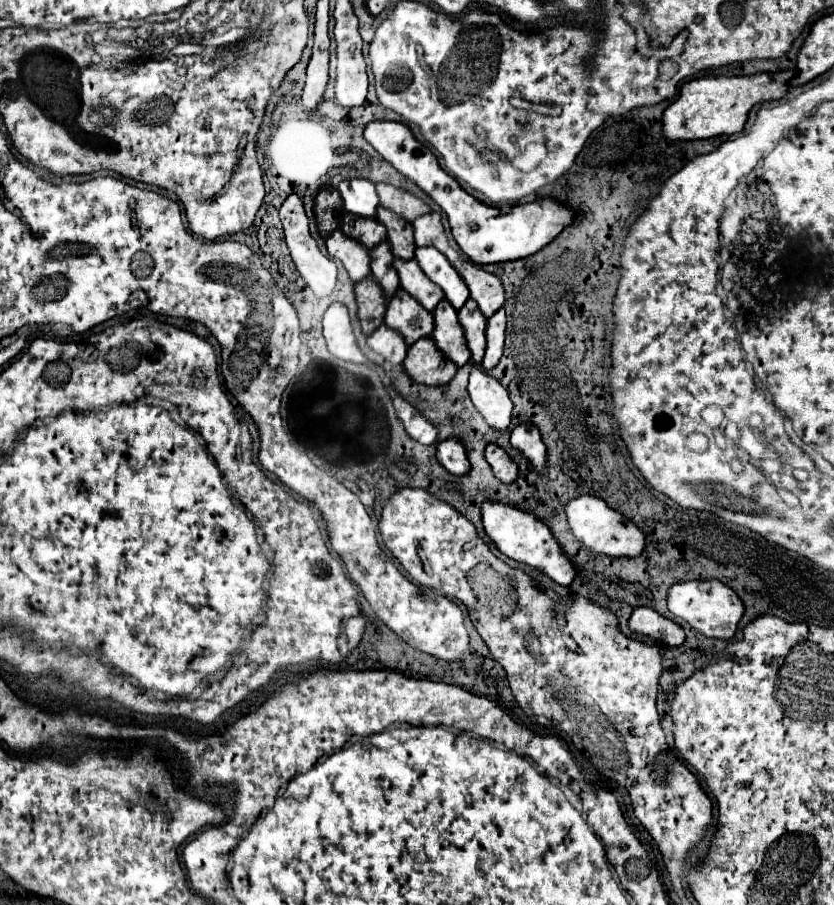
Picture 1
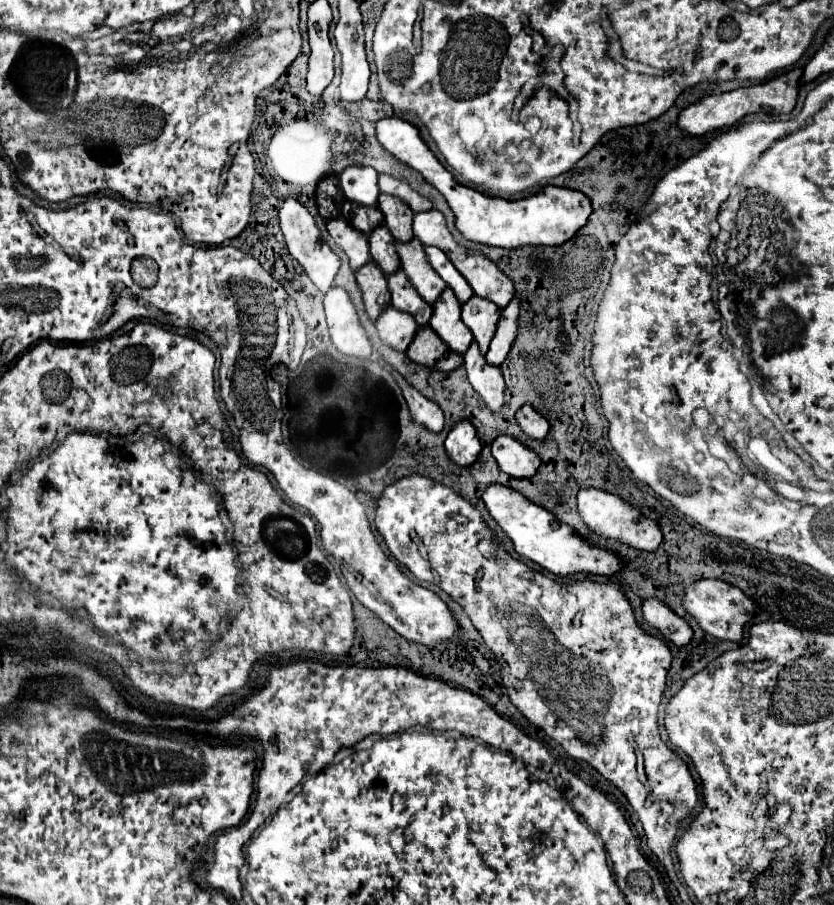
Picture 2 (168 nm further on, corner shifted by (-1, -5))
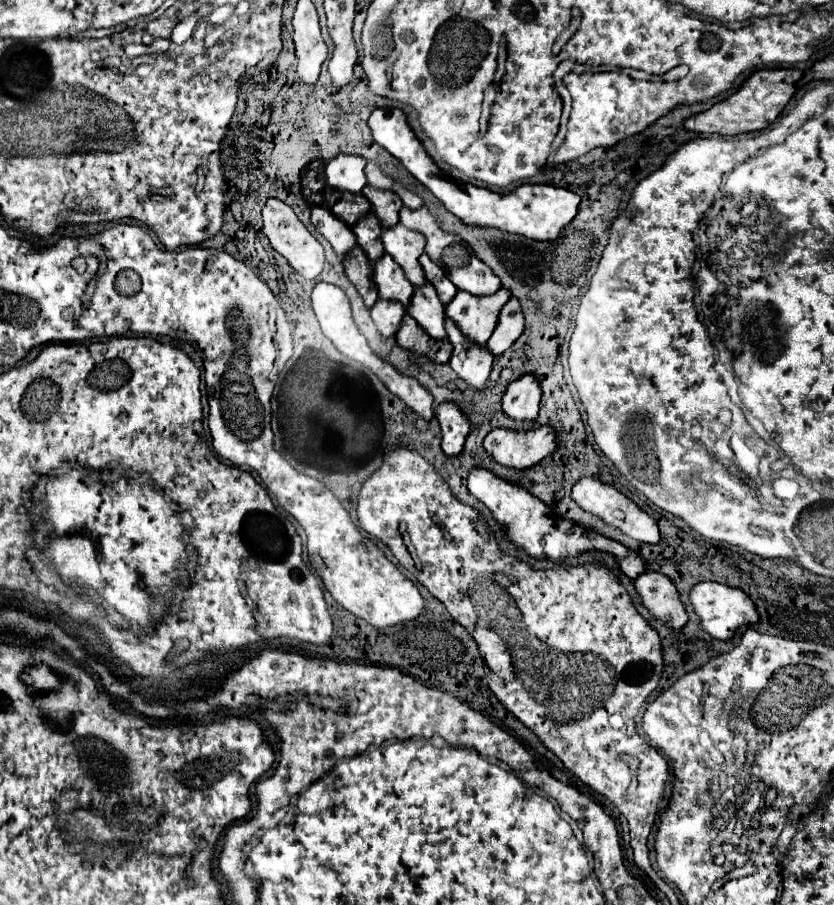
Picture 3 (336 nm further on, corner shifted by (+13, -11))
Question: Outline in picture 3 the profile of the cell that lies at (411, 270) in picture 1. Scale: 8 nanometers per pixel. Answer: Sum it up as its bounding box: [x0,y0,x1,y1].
[381,224,425,288]

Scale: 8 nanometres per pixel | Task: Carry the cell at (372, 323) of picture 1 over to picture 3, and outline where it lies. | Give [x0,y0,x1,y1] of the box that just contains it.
[343,248,377,308]

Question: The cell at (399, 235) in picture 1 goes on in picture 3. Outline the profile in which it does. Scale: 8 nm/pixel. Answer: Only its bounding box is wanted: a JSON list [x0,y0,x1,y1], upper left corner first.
[361,186,403,228]

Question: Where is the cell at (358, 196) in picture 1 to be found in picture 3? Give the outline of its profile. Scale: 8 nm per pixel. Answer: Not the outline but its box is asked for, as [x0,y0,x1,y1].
[325,156,365,194]

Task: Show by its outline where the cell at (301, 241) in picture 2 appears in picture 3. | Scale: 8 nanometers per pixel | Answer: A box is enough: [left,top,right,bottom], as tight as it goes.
[263,198,325,282]

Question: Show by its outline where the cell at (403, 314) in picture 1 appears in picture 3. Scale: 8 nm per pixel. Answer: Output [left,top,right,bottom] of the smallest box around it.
[375,254,413,308]

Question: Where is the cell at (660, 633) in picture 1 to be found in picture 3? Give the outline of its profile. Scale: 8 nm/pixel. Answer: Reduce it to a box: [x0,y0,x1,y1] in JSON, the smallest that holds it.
[635,572,687,630]

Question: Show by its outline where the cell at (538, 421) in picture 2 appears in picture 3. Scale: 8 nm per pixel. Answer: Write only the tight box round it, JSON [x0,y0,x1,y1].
[503,374,541,422]

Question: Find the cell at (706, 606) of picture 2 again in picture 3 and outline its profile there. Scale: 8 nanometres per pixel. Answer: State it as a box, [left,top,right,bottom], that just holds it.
[689,582,759,640]

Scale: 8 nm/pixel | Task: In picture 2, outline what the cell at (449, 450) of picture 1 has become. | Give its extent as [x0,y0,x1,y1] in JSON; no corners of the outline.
[445,420,481,466]

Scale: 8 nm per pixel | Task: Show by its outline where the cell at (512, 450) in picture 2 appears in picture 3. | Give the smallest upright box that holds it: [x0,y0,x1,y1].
[483,426,555,470]

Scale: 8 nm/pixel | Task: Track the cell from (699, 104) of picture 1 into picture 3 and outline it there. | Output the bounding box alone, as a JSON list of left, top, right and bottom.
[683,68,801,136]

